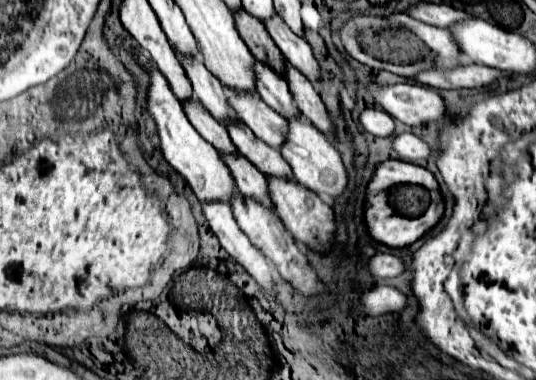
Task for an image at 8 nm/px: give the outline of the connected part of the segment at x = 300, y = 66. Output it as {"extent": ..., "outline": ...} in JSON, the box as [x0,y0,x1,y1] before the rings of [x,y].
{"extent":[265,16,321,82],"outline":[[[279,16],[271,18],[265,26],[267,26],[267,32],[271,34],[271,38],[275,40],[275,44],[279,46],[279,50],[285,54],[287,62],[291,62],[291,66],[297,68],[307,80],[319,82],[321,66],[319,66],[317,58],[313,56],[311,46],[305,40],[301,40],[299,36],[295,36]]]}

